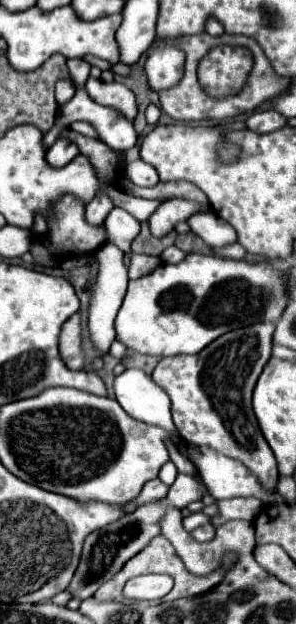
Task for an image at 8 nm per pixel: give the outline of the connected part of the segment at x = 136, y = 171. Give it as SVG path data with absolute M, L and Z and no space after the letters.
M141 159L125 165L125 177L137 187L155 187L159 183L159 175L157 175L155 167Z

